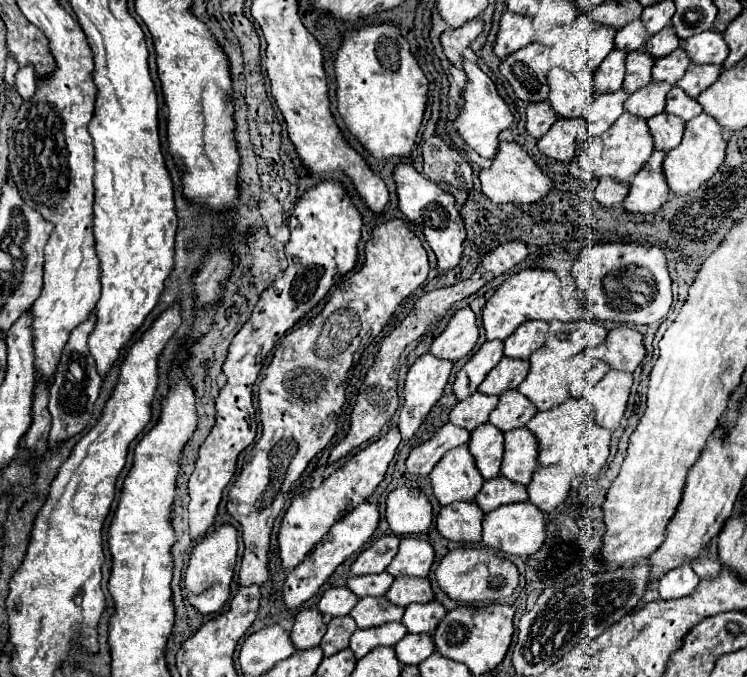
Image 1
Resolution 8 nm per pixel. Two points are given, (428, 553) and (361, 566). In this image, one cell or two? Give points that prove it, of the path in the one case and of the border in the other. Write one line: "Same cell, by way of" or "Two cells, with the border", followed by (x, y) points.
Two cells, with the border (386, 571), (386, 568), (388, 568), (390, 562), (392, 562), (394, 556), (396, 556), (396, 554), (398, 553), (400, 537)

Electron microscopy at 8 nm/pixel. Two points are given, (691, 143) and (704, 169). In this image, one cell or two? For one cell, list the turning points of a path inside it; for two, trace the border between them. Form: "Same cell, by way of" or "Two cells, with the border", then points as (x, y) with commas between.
Same cell, by way of (694, 161)

